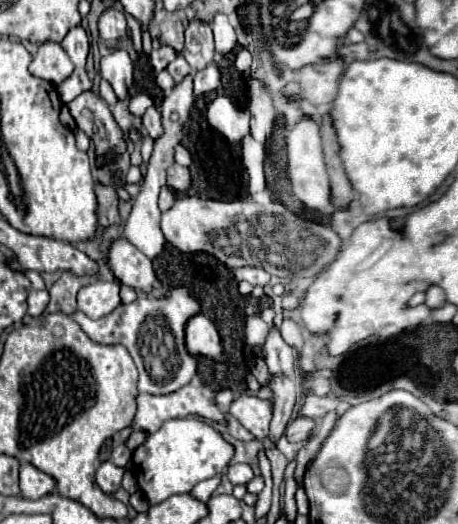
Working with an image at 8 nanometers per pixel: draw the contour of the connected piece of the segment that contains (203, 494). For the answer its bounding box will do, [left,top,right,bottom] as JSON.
[190,475,222,501]

